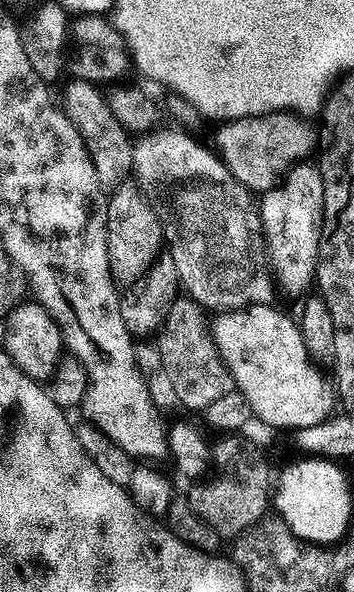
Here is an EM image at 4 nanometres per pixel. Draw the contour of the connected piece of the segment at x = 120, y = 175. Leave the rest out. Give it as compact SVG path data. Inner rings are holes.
M67 80L66 90L60 93L60 105L70 120L78 128L84 147L92 159L92 167L96 167L96 175L103 187L118 187L131 176L134 167L134 146L131 134L112 115L112 107L108 107L106 93L93 81Z

